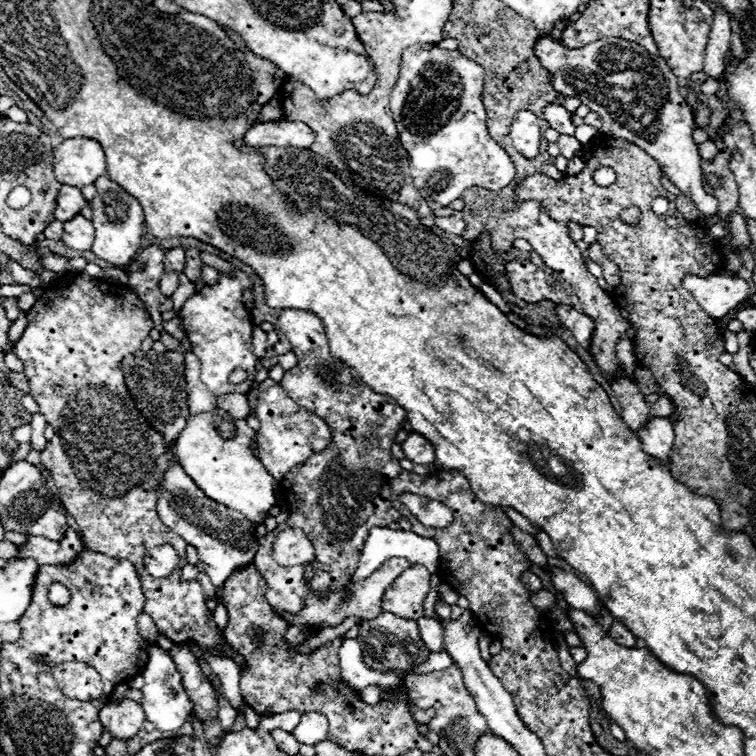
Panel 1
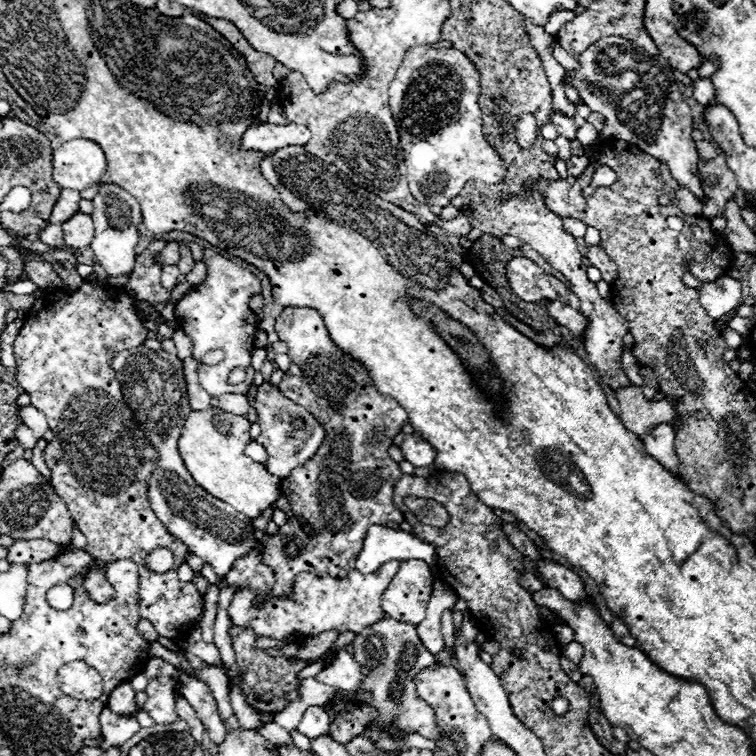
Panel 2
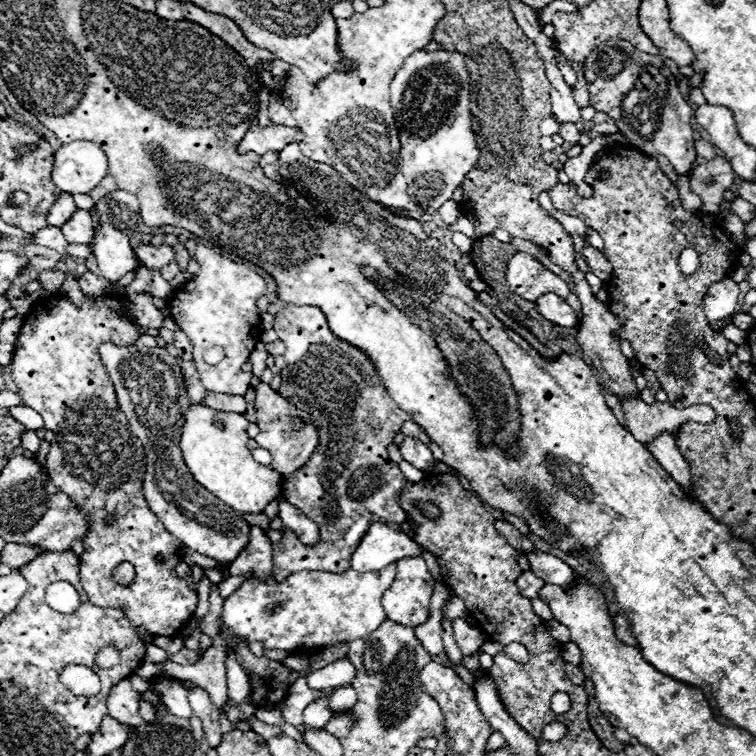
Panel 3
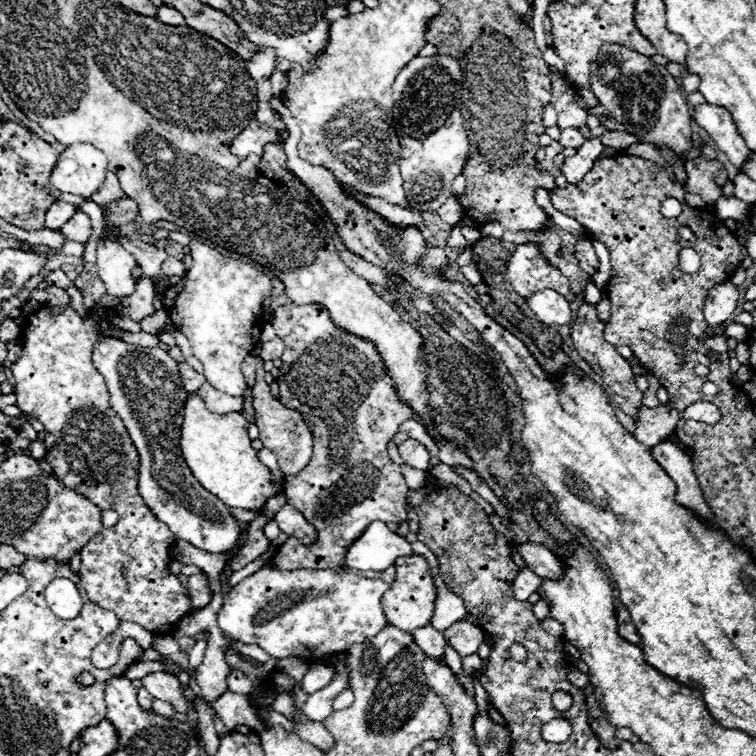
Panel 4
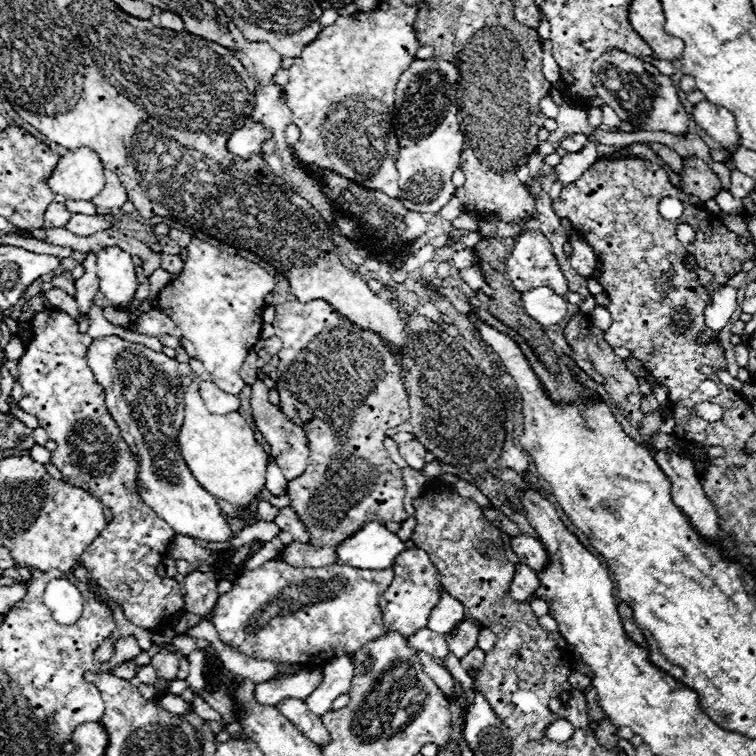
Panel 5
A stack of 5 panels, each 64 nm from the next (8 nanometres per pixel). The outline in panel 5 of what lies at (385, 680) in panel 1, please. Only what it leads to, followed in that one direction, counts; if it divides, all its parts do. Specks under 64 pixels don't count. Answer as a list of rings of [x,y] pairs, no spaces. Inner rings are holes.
[[[300,670],[296,674],[276,674],[274,678],[256,684],[254,696],[264,706],[276,706],[284,698],[298,698],[306,700],[322,682],[322,672],[314,670]]]

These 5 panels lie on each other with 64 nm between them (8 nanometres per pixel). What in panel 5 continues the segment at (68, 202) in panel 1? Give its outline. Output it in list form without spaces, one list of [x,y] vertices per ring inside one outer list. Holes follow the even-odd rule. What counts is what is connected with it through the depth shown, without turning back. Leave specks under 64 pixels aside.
[[[50,202],[44,212],[44,228],[62,228],[70,220],[70,210],[64,204]]]

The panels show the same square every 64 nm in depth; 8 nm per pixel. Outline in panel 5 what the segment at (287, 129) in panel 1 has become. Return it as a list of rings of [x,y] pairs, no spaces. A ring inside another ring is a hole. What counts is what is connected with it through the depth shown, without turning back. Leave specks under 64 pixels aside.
[[[248,120],[244,128],[236,130],[236,134],[232,134],[232,138],[228,140],[228,152],[246,160],[252,152],[254,154],[262,154],[262,142],[266,138],[270,138],[272,132],[266,130],[260,122],[252,122]]]

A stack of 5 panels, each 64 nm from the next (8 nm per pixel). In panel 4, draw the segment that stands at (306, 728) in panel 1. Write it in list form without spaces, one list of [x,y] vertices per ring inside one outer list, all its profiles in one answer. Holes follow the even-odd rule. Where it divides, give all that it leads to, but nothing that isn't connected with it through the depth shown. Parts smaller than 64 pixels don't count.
[[[334,660],[332,668],[336,670],[336,678],[332,678],[332,682],[328,686],[324,686],[324,690],[318,690],[316,694],[310,694],[308,700],[304,702],[302,710],[310,720],[316,722],[324,722],[324,718],[328,718],[332,714],[332,702],[334,698],[348,688],[348,674],[350,668],[346,664],[346,660]]]

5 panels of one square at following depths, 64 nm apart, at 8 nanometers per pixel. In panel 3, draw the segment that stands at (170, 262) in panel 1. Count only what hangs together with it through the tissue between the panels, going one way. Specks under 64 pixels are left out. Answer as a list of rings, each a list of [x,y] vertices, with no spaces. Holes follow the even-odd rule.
[[[140,244],[134,248],[134,254],[138,258],[138,262],[142,266],[146,266],[148,270],[160,270],[162,266],[166,266],[172,258],[174,258],[174,252],[172,252],[172,246],[152,246],[152,244]]]

